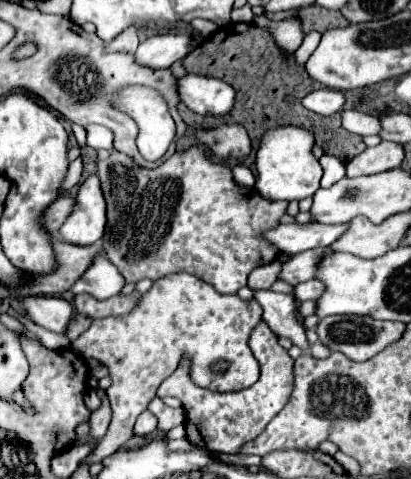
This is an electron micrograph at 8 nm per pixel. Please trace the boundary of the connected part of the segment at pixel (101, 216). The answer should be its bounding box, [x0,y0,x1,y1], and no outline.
[58,173,106,245]

